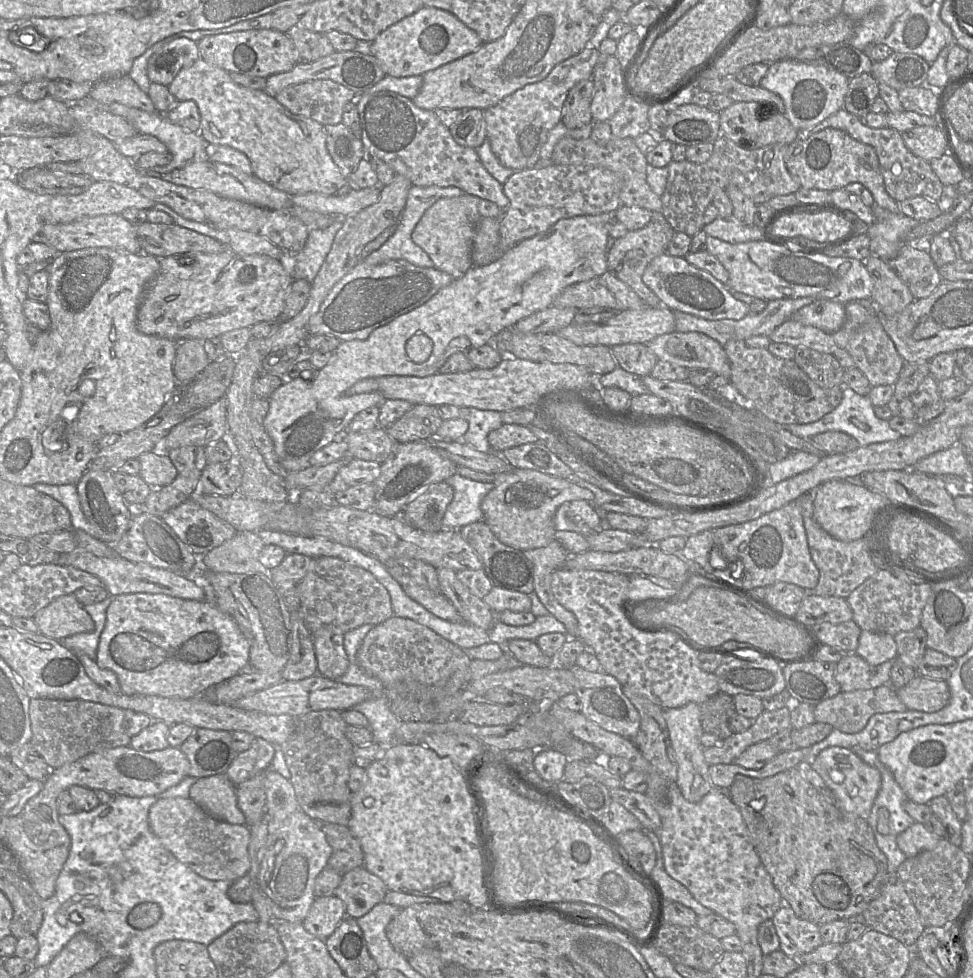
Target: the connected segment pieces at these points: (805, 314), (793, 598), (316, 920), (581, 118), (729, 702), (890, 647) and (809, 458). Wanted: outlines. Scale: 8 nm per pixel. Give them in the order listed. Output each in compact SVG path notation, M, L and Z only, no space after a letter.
M815 300L796 311L790 318L803 325L833 333L845 322L845 304L830 300Z
M776 582L767 588L768 592L764 599L767 604L782 615L796 617L795 614L805 597L805 590L786 582Z
M336 895L315 897L302 923L307 932L325 940L345 917L346 905Z
M592 78L572 87L562 109L562 123L569 129L581 128L593 122L590 105L594 94Z
M719 692L700 704L701 723L704 732L724 740L734 734L732 718L736 714L733 696Z
M862 630L855 654L877 666L897 657L897 645L892 635Z
M790 451L781 461L768 465L767 484L777 484L813 468L821 456L803 451Z

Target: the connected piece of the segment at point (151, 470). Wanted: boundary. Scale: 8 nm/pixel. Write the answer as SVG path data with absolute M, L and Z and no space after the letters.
M165 450L146 452L138 457L139 476L154 489L169 485L177 477L178 471Z

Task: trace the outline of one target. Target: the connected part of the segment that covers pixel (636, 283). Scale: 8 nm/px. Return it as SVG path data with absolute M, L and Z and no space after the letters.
M653 212L650 222L643 228L628 231L628 233L620 238L615 239L613 245L607 254L608 270L612 272L618 279L627 284L647 306L658 308L663 306L657 295L643 282L642 276L648 264L658 255L666 252L667 247L672 240L676 231L670 226L661 212Z

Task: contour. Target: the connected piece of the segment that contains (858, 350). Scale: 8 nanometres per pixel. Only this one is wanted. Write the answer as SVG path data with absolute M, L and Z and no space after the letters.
M875 312L854 332L846 350L871 387L893 386L905 364Z

